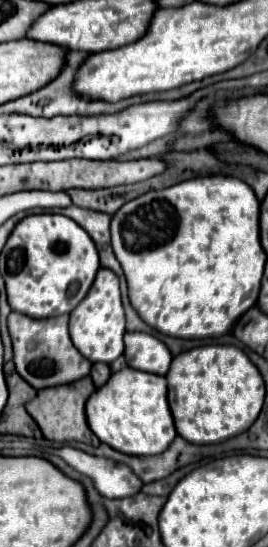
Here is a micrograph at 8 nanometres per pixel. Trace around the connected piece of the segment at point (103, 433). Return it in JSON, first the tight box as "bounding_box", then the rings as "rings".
{"bounding_box":[87,368,175,456],"rings":[[[123,368],[87,400],[87,422],[93,434],[111,448],[131,456],[163,454],[175,440],[175,424],[167,404],[167,380],[149,372]]]}

